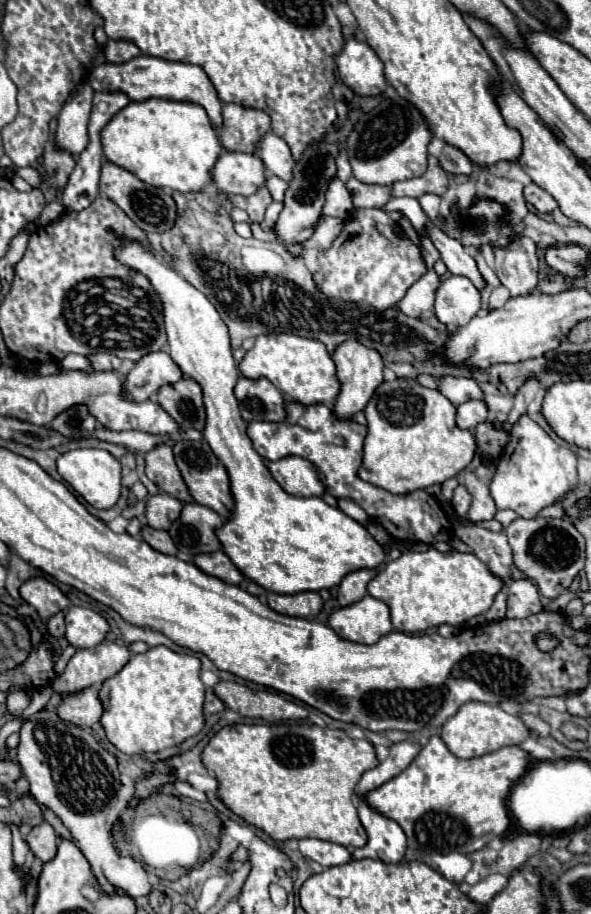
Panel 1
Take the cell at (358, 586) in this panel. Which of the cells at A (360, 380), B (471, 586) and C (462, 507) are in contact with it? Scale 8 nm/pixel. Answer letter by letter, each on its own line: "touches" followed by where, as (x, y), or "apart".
A: apart
B: touches (369, 582)
C: apart

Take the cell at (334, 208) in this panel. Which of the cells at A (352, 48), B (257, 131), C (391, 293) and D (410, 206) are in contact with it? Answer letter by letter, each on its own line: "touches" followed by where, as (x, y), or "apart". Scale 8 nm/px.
A: apart
B: apart
C: touches (349, 214)
D: apart

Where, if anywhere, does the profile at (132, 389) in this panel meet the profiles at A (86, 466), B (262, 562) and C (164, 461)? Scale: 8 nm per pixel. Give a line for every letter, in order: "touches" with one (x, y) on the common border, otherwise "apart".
A: apart
B: touches (175, 362)
C: apart

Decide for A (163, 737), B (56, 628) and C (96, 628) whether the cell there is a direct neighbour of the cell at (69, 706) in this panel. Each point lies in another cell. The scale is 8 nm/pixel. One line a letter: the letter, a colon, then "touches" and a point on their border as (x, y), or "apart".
A: touches (101, 702)
B: apart
C: apart

